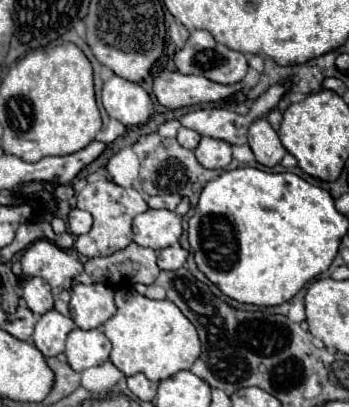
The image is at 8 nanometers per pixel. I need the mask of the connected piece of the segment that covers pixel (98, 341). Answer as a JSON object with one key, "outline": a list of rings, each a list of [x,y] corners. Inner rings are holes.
{"outline":[[[73,329],[67,335],[67,361],[75,371],[83,371],[109,361],[111,343],[101,329]]]}

